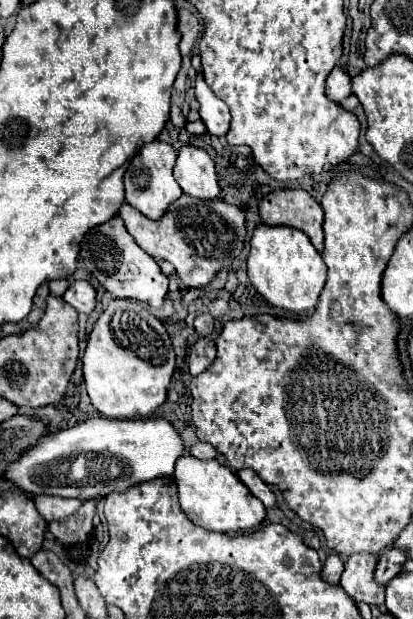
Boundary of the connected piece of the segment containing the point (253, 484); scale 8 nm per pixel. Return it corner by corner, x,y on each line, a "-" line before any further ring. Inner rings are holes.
239,469
237,477
247,485
247,489
263,501
265,507
273,507
275,505
275,495
271,493
271,489
267,489
267,485
263,483
263,479
253,471
253,469

